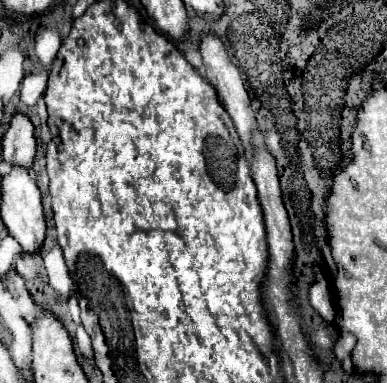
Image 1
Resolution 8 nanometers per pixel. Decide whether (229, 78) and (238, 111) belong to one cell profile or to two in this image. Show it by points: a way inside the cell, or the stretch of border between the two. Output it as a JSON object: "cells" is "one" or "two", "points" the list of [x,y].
{"cells":"one","points":[[232,95]]}

